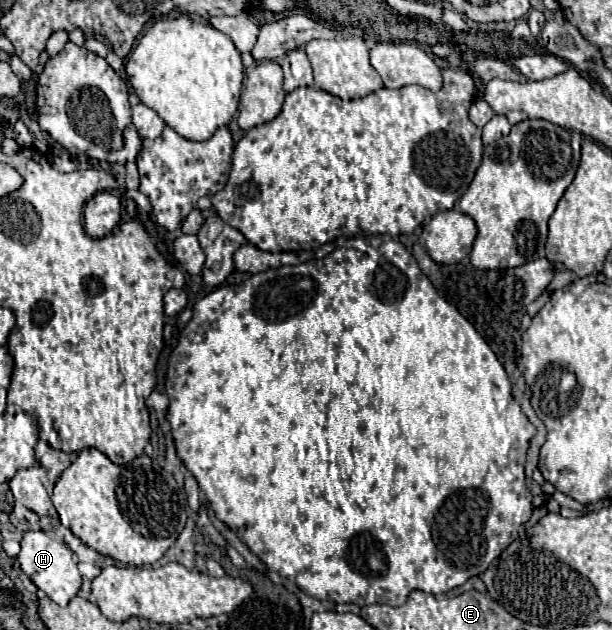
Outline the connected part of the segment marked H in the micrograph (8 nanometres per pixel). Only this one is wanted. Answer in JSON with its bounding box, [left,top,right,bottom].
[17,530,81,606]

